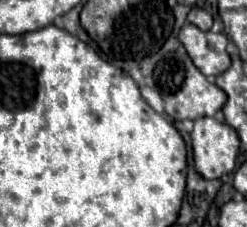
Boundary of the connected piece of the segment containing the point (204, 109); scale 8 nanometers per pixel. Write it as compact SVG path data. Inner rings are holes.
M183 48L165 54L159 64L155 66L155 84L157 90L165 102L165 112L169 118L173 120L197 120L201 116L215 116L217 110L221 110L221 106L225 104L225 92L221 88L217 88L215 84L207 82L207 78L197 70L197 66L193 64L193 60L187 56L187 52Z

